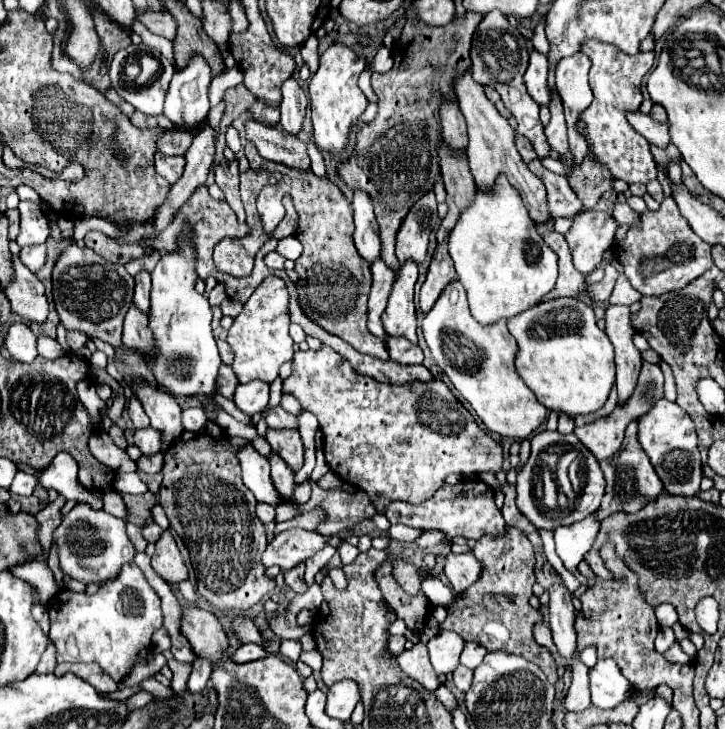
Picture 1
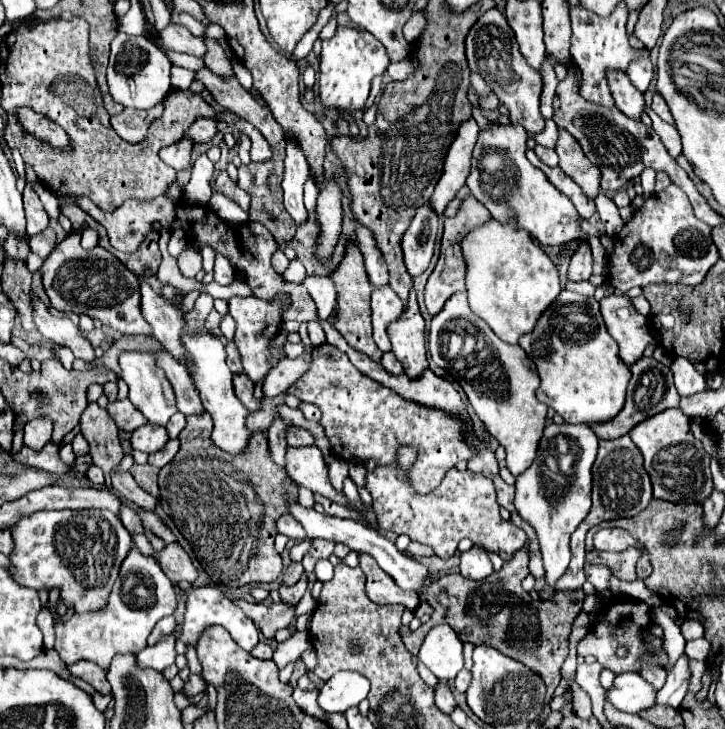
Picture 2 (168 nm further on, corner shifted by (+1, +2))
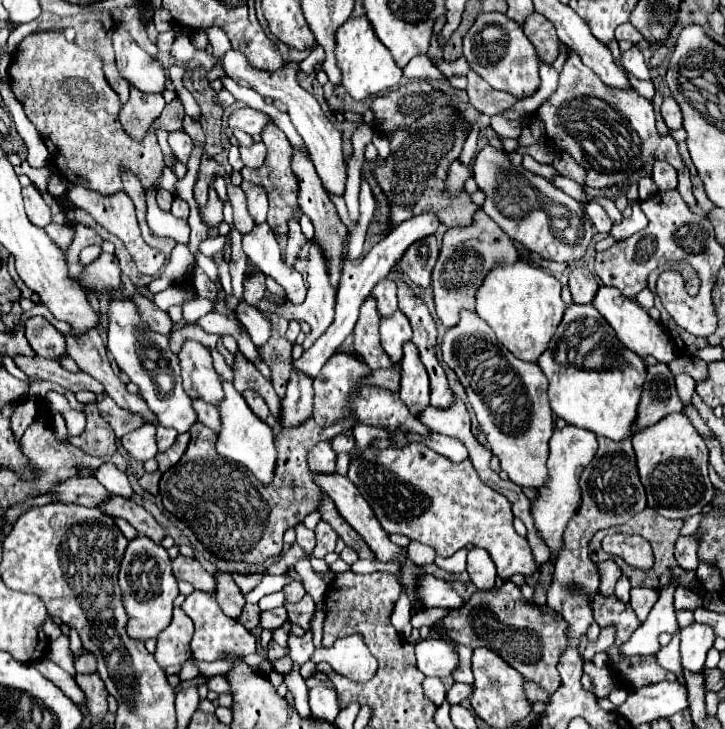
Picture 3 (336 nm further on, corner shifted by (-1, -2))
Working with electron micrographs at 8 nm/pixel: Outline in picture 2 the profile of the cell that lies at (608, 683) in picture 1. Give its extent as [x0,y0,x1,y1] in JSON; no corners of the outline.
[607,673,657,713]

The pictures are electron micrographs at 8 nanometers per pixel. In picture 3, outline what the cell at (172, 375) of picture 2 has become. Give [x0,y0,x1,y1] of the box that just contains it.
[191,399,221,433]

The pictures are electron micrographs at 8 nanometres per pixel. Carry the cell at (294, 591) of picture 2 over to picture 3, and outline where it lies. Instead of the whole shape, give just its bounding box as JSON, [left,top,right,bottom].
[285,595,315,631]

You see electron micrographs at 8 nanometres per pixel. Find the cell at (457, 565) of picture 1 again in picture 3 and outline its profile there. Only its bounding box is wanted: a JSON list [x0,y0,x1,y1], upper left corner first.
[467,549,497,589]

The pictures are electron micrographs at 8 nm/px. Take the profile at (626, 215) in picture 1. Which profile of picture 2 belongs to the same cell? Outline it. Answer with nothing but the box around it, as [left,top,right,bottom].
[555,131,599,197]

